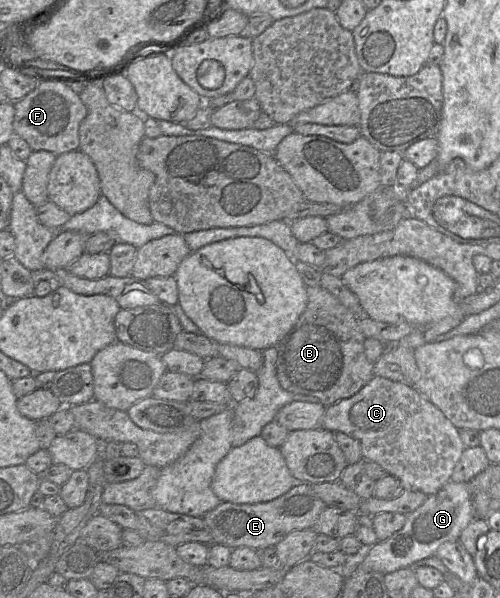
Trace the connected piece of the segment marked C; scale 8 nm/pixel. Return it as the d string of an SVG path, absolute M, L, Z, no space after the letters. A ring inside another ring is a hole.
M375 375L353 396L327 406L321 427L357 439L364 460L378 463L389 475L400 481L404 490L420 491L427 496L437 493L450 481L454 467L465 449L460 430L414 387Z

